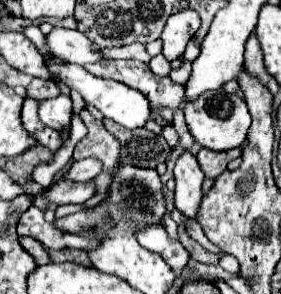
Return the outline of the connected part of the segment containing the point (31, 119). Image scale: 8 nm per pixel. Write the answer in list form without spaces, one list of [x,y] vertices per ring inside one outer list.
[[[29,97],[25,99],[23,111],[21,111],[21,121],[23,121],[25,131],[39,131],[45,127],[37,117],[37,101],[35,99],[29,99]]]

